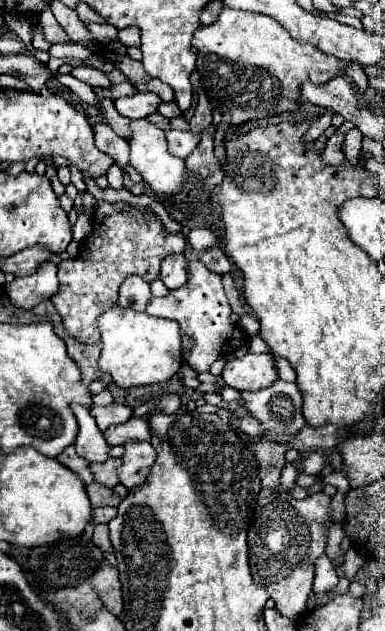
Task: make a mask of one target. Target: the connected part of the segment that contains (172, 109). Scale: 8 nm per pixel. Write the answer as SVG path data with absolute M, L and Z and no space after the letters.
M175 99L169 101L169 103L159 103L159 113L161 113L163 117L167 117L167 119L171 119L171 117L181 117L181 109L179 109L179 105L175 103Z

